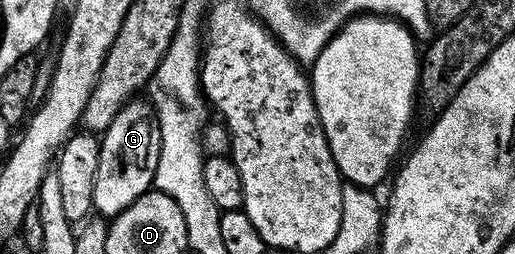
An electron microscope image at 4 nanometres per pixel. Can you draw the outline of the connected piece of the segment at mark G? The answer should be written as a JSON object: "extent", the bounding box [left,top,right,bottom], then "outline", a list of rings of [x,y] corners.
{"extent":[92,98,160,217],"outline":[[[133,98],[110,121],[108,128],[99,136],[98,173],[94,177],[94,197],[92,205],[97,216],[111,217],[122,213],[134,200],[142,197],[156,182],[158,157],[160,156],[160,126],[154,114],[151,102]]]}

